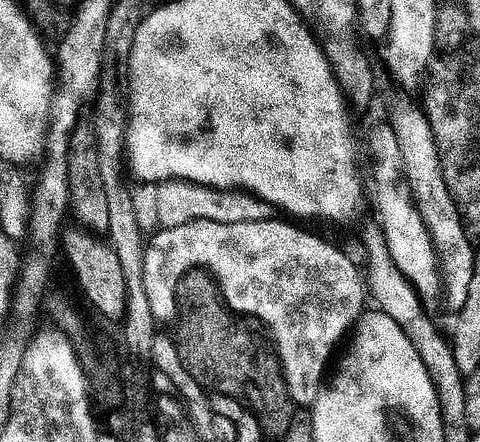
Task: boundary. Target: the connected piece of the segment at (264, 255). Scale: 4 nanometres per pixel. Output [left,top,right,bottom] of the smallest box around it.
[141,218,369,406]

